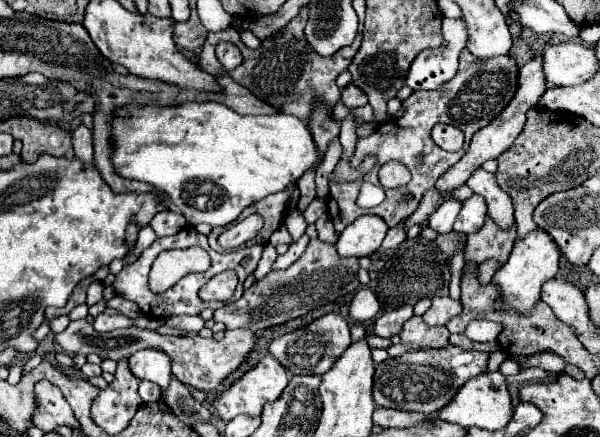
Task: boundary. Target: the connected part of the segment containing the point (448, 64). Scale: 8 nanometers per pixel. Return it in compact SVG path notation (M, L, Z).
M444 18L442 20L444 42L440 48L424 50L410 66L406 86L412 90L434 90L444 82L452 80L458 70L458 56L466 48L468 32L464 20Z

